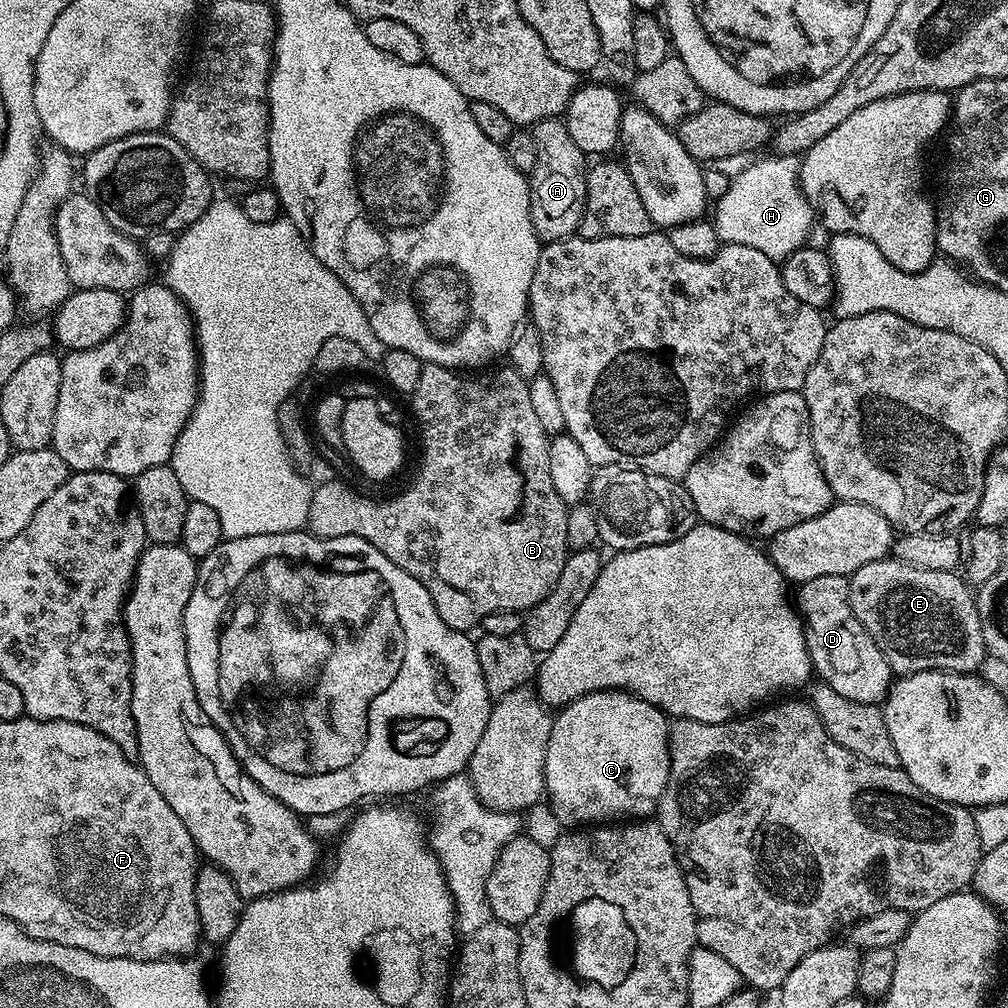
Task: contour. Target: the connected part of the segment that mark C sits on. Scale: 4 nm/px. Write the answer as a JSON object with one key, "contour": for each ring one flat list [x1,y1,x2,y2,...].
{"contour":[[617,690,614,692,595,692,586,694,574,702,563,705,555,713,550,742,546,746,546,762,544,763,544,790,547,803,552,805,554,814,562,826,600,826,605,822,624,822,629,818,648,818,657,811,662,794,666,790,666,782,670,778,670,750,668,749,669,717,661,708,655,708,650,702,638,698,631,692]]}

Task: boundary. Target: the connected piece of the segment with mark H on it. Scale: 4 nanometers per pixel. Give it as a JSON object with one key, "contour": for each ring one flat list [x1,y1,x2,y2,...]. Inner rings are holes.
{"contour":[[768,154,765,160,754,161,729,179,726,194,715,201,714,208,721,242,754,246,754,250,762,250,762,254,777,262,805,247,812,224,814,228,812,207,800,190,800,160,794,156]]}

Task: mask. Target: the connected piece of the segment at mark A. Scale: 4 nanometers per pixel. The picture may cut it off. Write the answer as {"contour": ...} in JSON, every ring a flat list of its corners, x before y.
{"contour":[[563,119,538,120,531,125,534,138,536,162,530,173,530,218,536,237,542,242,567,240,579,229,580,219,586,206,586,182,588,181,589,157,578,150,570,130,566,130]]}

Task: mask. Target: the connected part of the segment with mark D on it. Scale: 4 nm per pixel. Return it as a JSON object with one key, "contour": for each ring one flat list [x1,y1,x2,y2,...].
{"contour":[[826,574,826,578,810,578,810,582,799,585,794,596,794,604,800,613,804,625,804,641,808,647,808,653,812,659,812,667,815,675,823,683,830,685,842,698,850,698,854,702,866,702,879,705,887,697,893,683,894,673,888,659,882,654,882,650,874,642,874,638,854,618,852,607,848,601,849,577,838,574]]}

